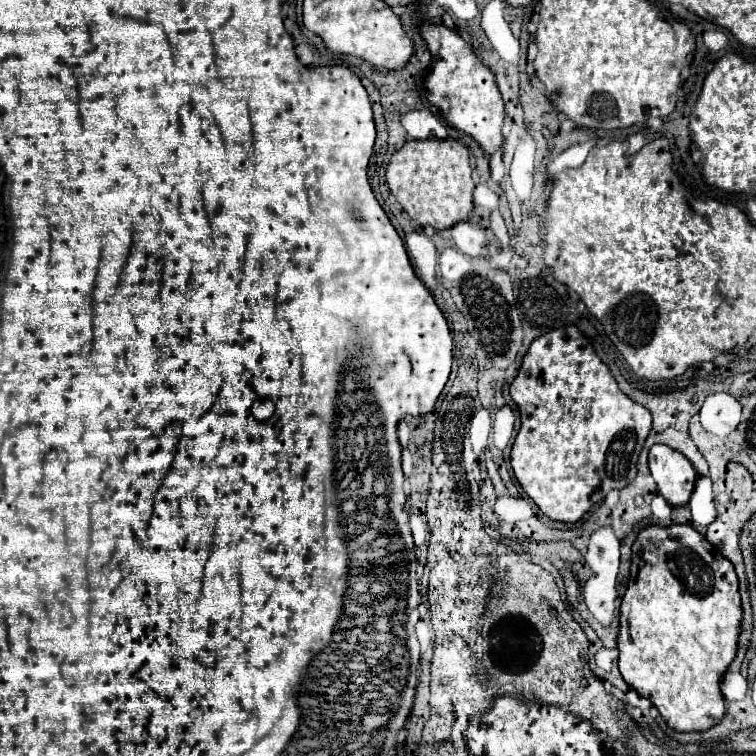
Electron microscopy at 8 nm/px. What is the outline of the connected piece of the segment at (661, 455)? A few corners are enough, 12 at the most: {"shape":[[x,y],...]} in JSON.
{"shape":[[666,445],[650,449],[648,465],[668,505],[690,501],[696,471]]}

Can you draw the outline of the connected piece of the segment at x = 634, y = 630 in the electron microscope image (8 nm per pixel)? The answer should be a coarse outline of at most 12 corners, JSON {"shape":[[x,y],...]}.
{"shape":[[690,525],[632,545],[618,667],[670,729],[724,719],[742,603]]}

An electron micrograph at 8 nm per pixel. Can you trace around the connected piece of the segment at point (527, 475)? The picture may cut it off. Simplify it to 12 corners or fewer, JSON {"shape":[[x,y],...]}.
{"shape":[[576,327],[532,341],[510,463],[576,523],[636,477],[650,411]]}

